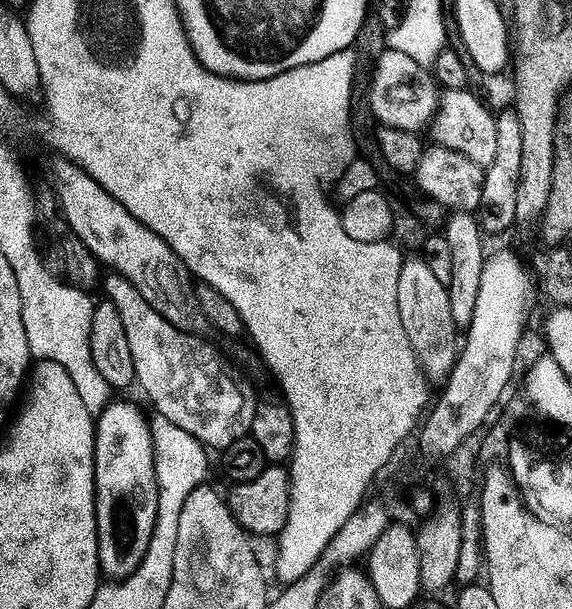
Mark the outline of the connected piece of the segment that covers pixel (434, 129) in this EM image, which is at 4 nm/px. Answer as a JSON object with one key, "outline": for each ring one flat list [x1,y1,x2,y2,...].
{"outline":[[440,82,435,85,433,93,433,110,424,121,422,139,429,149,438,152,450,152,470,162,470,166,478,166,478,170,488,173,494,166,494,158,498,158,498,134,493,113,488,113,488,108,472,92,454,90,454,86]]}

